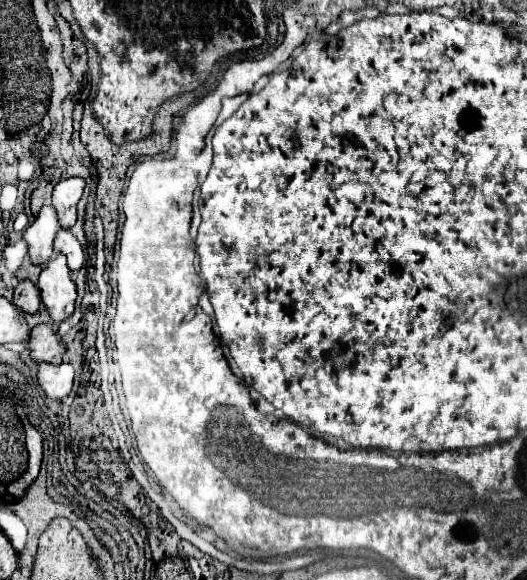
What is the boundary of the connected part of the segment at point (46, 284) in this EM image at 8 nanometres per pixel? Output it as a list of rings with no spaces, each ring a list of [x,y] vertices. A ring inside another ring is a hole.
[[[55,256],[39,276],[41,306],[51,316],[55,326],[67,320],[75,310],[75,282],[69,278],[69,268],[63,256]]]

